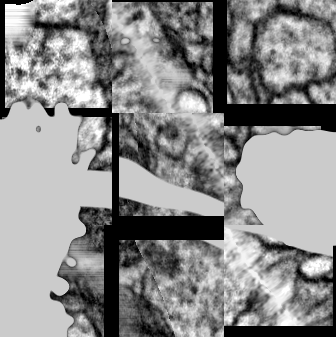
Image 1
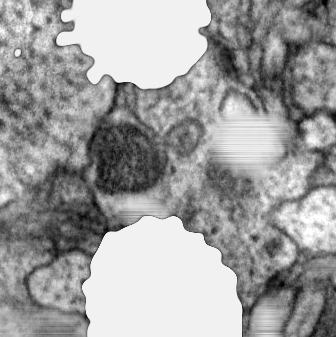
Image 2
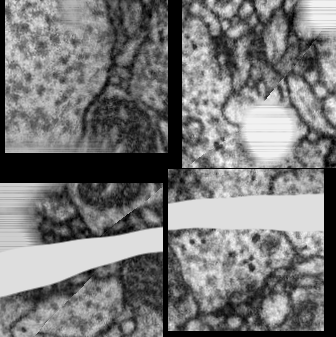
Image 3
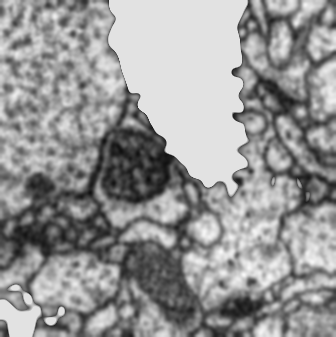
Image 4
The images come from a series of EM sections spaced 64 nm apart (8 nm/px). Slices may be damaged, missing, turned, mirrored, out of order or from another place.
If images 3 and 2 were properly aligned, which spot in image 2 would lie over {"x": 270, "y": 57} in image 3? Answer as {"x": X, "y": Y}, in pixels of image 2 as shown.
{"x": 268, "y": 62}

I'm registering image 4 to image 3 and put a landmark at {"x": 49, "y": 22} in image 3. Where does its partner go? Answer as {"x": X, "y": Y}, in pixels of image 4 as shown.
{"x": 65, "y": 45}

